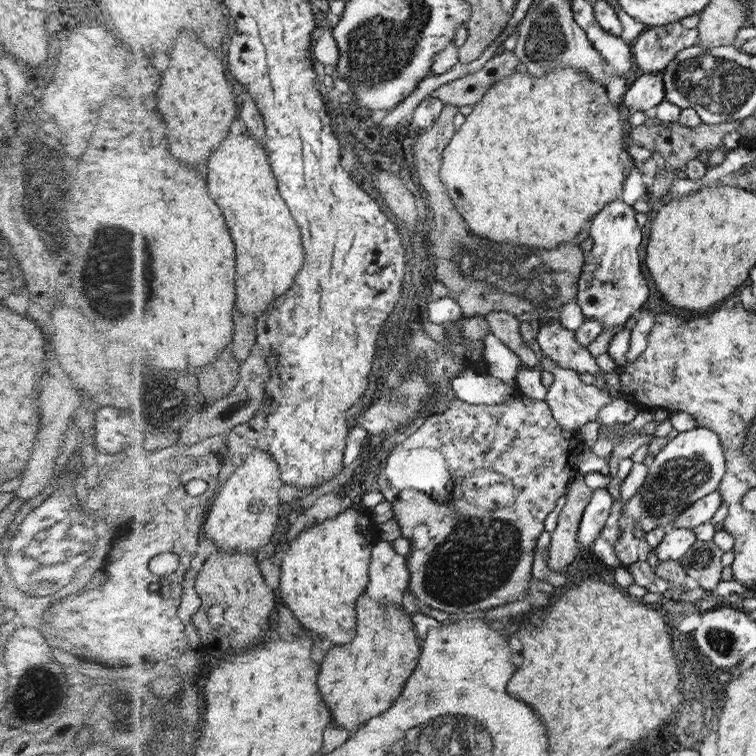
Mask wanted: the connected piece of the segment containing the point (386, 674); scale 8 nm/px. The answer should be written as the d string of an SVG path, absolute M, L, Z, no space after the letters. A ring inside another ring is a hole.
M366 592L358 603L357 612L359 625L356 639L346 646L336 646L330 650L320 676L322 692L334 715L333 722L348 730L350 734L358 732L368 721L379 717L393 705L403 694L404 687L418 666L420 655L423 654L422 638L414 632L412 615L402 609L402 604L380 603L380 600Z

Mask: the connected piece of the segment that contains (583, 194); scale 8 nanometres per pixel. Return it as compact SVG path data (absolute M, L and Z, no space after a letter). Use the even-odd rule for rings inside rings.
M556 67L542 77L516 71L494 83L484 93L483 99L473 105L473 110L467 115L465 122L456 128L454 138L448 142L446 150L443 151L440 176L443 177L444 184L447 185L448 192L451 193L452 200L462 213L463 219L471 231L480 235L480 238L486 236L486 238L500 243L508 242L540 249L554 249L562 243L576 243L580 232L584 232L584 228L588 228L588 220L596 218L596 215L605 206L608 206L613 200L620 199L623 195L622 186L626 186L627 178L625 162L620 160L620 156L624 152L624 138L630 138L628 114L626 108L622 108L621 104L614 106L606 87L596 83L586 71L578 71L572 67Z

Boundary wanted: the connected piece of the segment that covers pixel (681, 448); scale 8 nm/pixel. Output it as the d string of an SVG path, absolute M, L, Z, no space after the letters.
M698 426L679 432L654 457L643 485L626 501L627 528L646 533L658 527L670 529L670 524L696 500L718 491L724 476L725 456L719 433Z

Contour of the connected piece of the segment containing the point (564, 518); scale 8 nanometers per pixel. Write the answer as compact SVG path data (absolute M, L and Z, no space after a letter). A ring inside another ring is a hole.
M575 474L568 492L566 503L562 508L556 528L550 532L547 566L560 572L566 570L579 552L579 527L582 526L584 510L592 498L593 489L586 483L584 475Z

